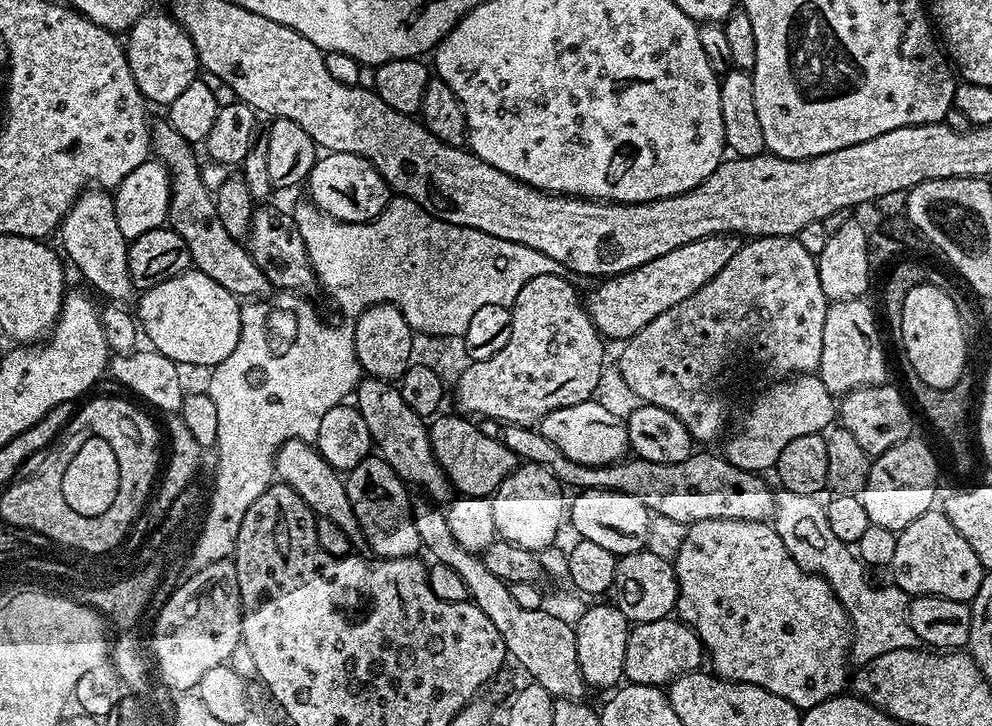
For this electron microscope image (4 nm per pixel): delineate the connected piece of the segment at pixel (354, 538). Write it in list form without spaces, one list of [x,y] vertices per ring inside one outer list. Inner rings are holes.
[[[288,440],[282,445],[274,457],[274,476],[279,483],[290,486],[290,490],[297,492],[302,502],[306,502],[306,506],[310,506],[310,510],[319,519],[329,520],[340,527],[346,533],[346,538],[350,538],[353,553],[364,554],[369,551],[358,518],[354,514],[354,506],[350,506],[345,477],[326,463],[309,441]]]

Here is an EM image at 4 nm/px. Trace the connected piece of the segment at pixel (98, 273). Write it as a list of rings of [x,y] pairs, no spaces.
[[[85,190],[72,203],[72,208],[60,222],[58,237],[63,255],[84,275],[88,284],[93,284],[102,295],[112,302],[128,302],[134,295],[130,266],[128,265],[129,240],[118,226],[114,214],[112,196],[104,190]]]

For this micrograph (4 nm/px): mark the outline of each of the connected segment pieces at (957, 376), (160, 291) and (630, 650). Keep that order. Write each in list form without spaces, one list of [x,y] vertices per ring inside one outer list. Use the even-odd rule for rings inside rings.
[[[936,282],[919,284],[906,294],[906,302],[902,302],[902,318],[898,325],[900,340],[904,343],[904,352],[908,355],[911,375],[922,378],[926,386],[935,388],[953,388],[965,375],[964,367],[968,364],[968,336],[964,333],[964,320],[960,317],[960,308],[952,301],[948,292],[943,292]]]
[[[189,270],[162,282],[153,288],[143,289],[138,311],[138,324],[148,335],[155,351],[175,360],[177,365],[208,364],[215,366],[230,358],[230,350],[238,346],[240,337],[241,301],[230,290],[218,286],[214,278]]]
[[[679,618],[632,624],[626,642],[624,680],[629,684],[667,686],[679,676],[697,671],[705,660],[704,643],[696,631]]]

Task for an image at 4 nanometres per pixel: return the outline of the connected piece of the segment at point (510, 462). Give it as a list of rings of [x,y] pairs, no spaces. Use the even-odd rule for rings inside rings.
[[[458,414],[444,415],[437,415],[429,425],[431,448],[436,460],[442,465],[457,493],[472,497],[491,497],[501,482],[516,470],[518,457],[489,433],[476,429],[473,421]]]

